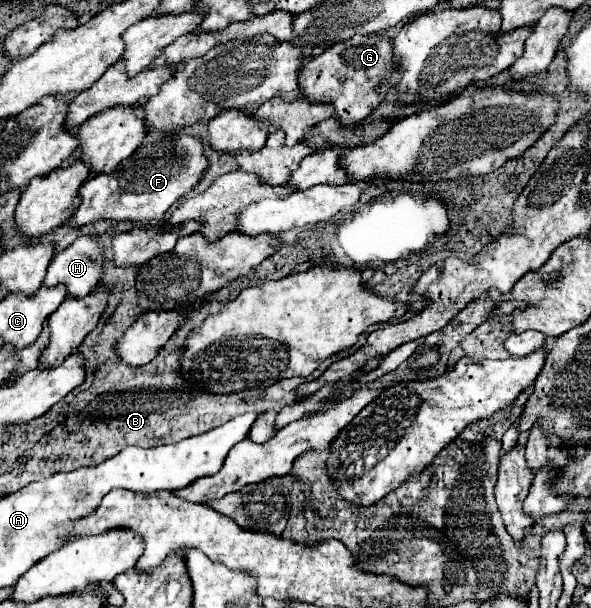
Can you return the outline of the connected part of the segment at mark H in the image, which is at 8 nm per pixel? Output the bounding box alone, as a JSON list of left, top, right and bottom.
[43,236,103,298]

